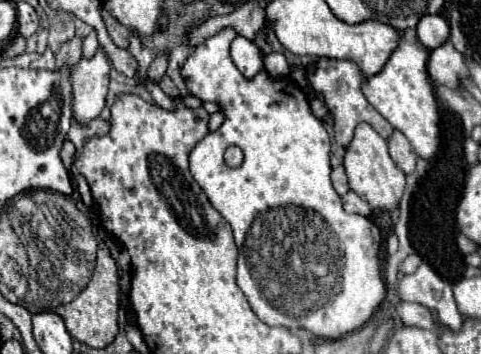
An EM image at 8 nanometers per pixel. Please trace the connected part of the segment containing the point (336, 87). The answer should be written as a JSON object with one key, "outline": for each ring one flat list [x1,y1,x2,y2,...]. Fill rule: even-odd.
{"outline":[[319,59,315,65,327,65,321,69,315,69,313,73,309,73,309,83,313,85,313,89,317,93,323,95,323,101,327,105,327,109,331,111,333,119,335,119,335,141,341,147,349,147,351,139,353,139,353,131,359,123,369,123,383,139,389,139,393,133,393,127,367,103,365,95,363,95,363,83,367,81,367,77,361,73,359,65,353,61,337,61,337,59]]}

